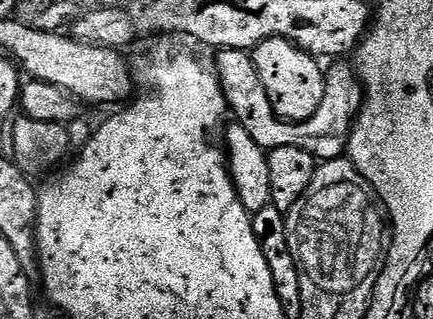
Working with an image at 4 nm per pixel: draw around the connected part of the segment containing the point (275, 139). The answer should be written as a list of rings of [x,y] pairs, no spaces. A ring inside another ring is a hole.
[[[222,50],[216,55],[216,73],[225,90],[228,109],[235,117],[236,125],[251,132],[251,140],[265,151],[275,148],[303,148],[311,152],[318,160],[337,160],[346,153],[349,144],[349,132],[357,121],[363,101],[363,87],[355,77],[354,71],[345,64],[333,64],[328,67],[325,79],[325,95],[319,108],[305,122],[287,122],[278,118],[273,111],[271,100],[259,80],[252,57],[244,50]]]

